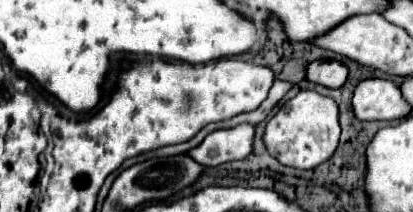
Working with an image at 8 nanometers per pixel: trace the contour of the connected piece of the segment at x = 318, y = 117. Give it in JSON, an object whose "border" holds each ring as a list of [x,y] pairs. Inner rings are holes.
{"border":[[[308,90],[298,92],[274,114],[274,118],[266,124],[264,144],[268,152],[284,166],[316,168],[318,164],[332,158],[340,144],[340,132],[340,108],[334,98]]]}

